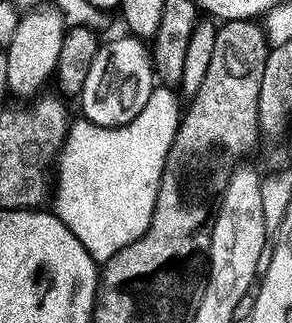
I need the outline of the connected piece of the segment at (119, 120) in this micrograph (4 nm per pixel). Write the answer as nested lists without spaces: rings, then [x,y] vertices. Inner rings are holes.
[[[124,33],[121,39],[101,42],[92,59],[85,84],[78,96],[83,118],[94,125],[103,127],[121,127],[126,125],[150,101],[154,86],[154,70],[149,48],[131,34]]]

